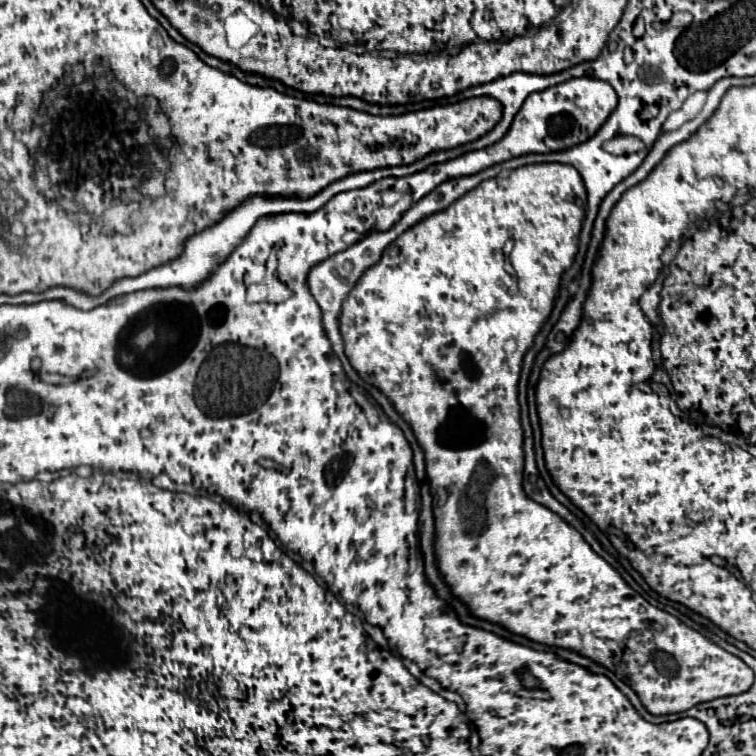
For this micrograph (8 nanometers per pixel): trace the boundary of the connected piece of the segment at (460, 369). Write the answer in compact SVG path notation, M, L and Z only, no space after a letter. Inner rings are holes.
M529 164L513 170L507 176L511 182L509 186L501 184L501 178L491 178L481 182L473 192L467 192L461 196L461 200L453 202L445 212L437 212L421 224L415 224L409 228L409 232L401 234L389 248L385 248L381 260L361 276L357 282L357 288L349 294L349 300L343 304L341 312L341 332L345 332L345 352L349 352L349 360L353 368L359 372L359 376L373 386L377 386L387 398L393 402L397 412L411 424L423 452L425 452L425 462L427 462L427 478L431 482L431 494L433 494L433 512L435 512L435 530L437 530L437 540L435 540L435 554L437 554L437 564L439 572L451 586L453 594L461 598L469 610L483 620L501 624L503 628L521 634L533 642L541 642L547 646L559 646L559 648L569 648L575 650L601 666L609 668L615 672L621 680L629 680L629 686L639 694L643 706L651 714L675 714L675 712L685 712L691 706L697 706L699 702L709 702L719 696L733 696L747 692L753 684L753 670L737 656L729 654L715 642L711 642L707 636L701 632L689 628L683 624L679 618L667 614L665 610L659 610L645 602L633 588L627 586L627 582L617 574L615 568L611 568L599 554L593 552L593 548L583 540L583 536L567 524L561 516L551 512L549 508L533 502L531 498L525 496L523 492L523 428L520 421L520 405L518 402L518 384L521 366L523 366L523 356L525 352L533 346L533 340L545 320L551 316L553 304L559 296L559 284L561 276L565 270L571 268L575 254L579 250L579 232L583 226L583 218L587 212L587 192L583 186L583 180L579 172L569 166L569 164ZM507 196L513 196L517 202L513 202L513 218L515 226L507 220ZM507 238L515 240L515 248L511 252L511 264L517 272L517 276L509 276L503 270L505 256L503 256L503 242ZM515 340L515 350L507 350L507 342Z

